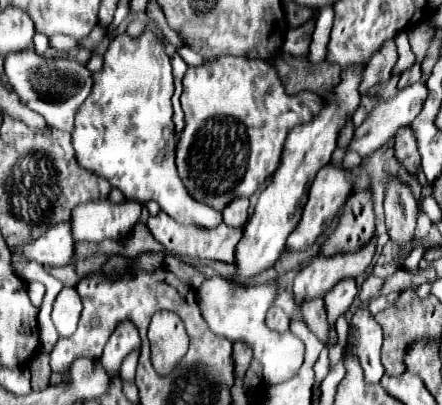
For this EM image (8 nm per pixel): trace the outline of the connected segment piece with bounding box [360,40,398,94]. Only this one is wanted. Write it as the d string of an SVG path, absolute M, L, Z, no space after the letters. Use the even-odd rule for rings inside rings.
M394 40L384 42L382 50L378 50L378 54L374 54L374 58L370 58L370 62L366 64L366 70L362 72L362 84L360 84L360 92L366 94L372 86L386 82L392 74L392 68L398 60L398 52L396 52L396 44Z

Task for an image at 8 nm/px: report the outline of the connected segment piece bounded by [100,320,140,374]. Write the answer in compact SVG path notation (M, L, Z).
M124 320L116 326L116 330L112 332L106 350L100 358L100 362L104 364L104 368L108 368L110 374L118 374L122 360L132 352L140 348L140 336L136 326L130 320Z

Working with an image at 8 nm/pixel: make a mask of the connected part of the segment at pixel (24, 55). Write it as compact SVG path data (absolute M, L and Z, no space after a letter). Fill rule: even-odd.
M20 50L4 58L4 70L14 92L30 110L38 112L48 126L72 132L74 114L88 98L94 84L92 72L86 66L68 58L44 58L34 50Z

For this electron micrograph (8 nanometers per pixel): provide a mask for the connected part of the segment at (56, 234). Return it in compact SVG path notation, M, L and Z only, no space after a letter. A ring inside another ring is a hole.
M70 222L56 224L42 238L30 242L30 246L10 248L10 252L26 260L38 262L40 266L66 266L74 258L74 240L70 232Z

